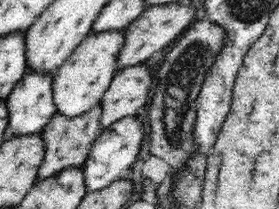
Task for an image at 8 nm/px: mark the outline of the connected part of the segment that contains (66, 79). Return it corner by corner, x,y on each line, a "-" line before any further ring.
125,29
94,31
86,36
71,56
56,70
52,90
58,112
76,117
94,105
102,102
102,97
114,79
118,57
126,45

